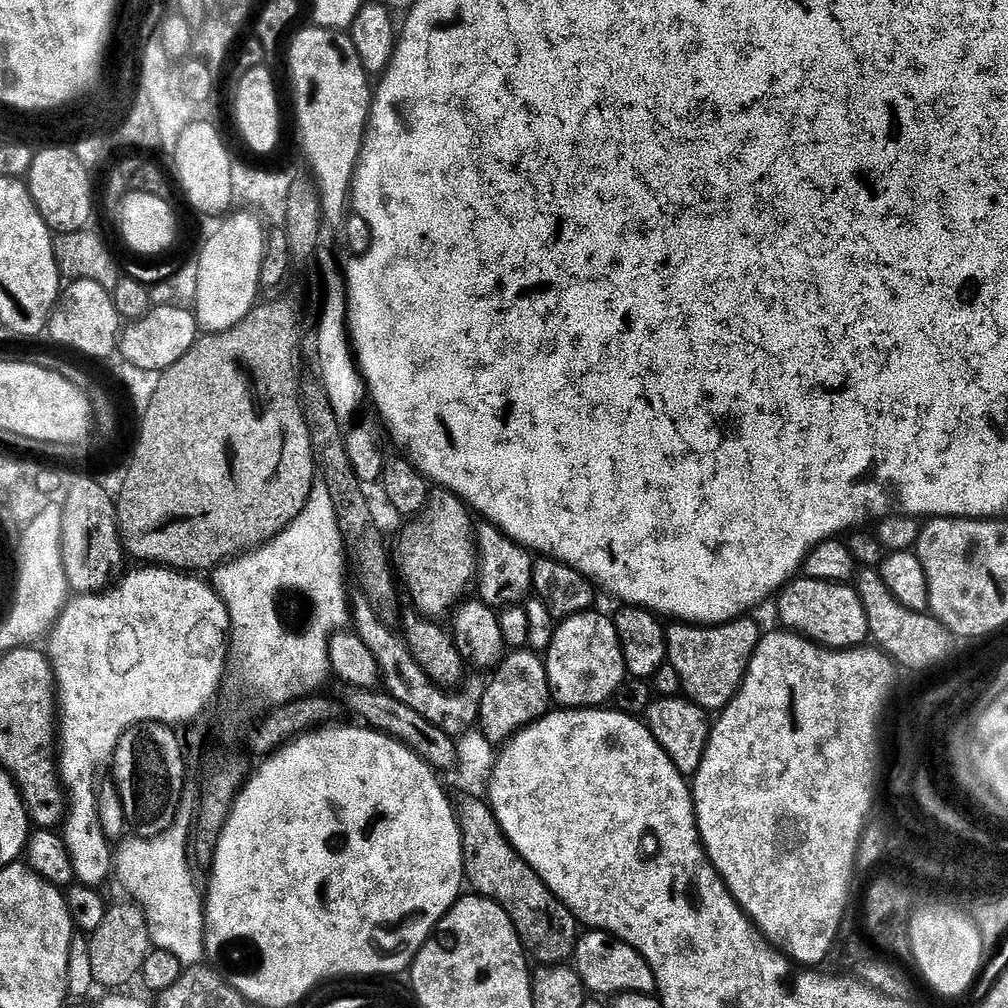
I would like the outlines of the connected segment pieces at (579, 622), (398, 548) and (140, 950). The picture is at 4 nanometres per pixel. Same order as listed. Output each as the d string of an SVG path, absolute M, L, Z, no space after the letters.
M596 610L583 612L580 616L572 616L569 620L559 621L555 625L555 636L546 653L548 665L548 685L552 687L553 701L561 709L599 708L615 701L616 692L626 682L622 644L618 642L618 630L615 619L611 615L599 616Z
M436 490L431 493L427 506L395 533L390 544L392 567L406 589L407 599L408 596L412 599L411 607L421 616L441 618L440 616L446 615L449 611L448 616L468 596L468 587L471 584L473 587L478 576L478 549L475 538L477 525L472 524L472 520L474 521L473 513L464 501L459 500L453 492Z
M135 903L112 904L107 909L101 926L88 936L90 963L93 978L104 990L120 990L123 984L136 980L141 975L148 953L153 950L151 934L143 908Z

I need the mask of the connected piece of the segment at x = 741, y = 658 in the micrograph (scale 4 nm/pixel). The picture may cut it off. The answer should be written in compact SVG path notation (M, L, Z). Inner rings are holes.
M752 618L731 620L729 624L715 626L689 626L676 622L667 629L668 664L676 671L684 687L683 695L709 714L719 713L728 707L739 692L752 655L760 645L762 628L748 619Z

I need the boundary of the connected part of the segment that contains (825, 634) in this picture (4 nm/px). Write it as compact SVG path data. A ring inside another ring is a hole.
M796 578L784 585L775 601L785 629L814 644L837 650L859 648L869 639L868 615L861 593L848 584Z

